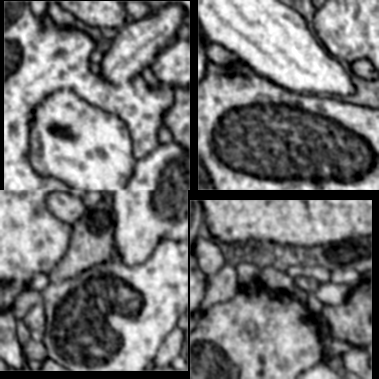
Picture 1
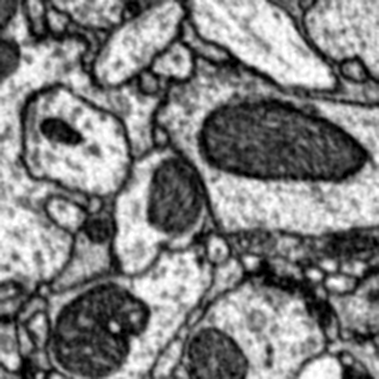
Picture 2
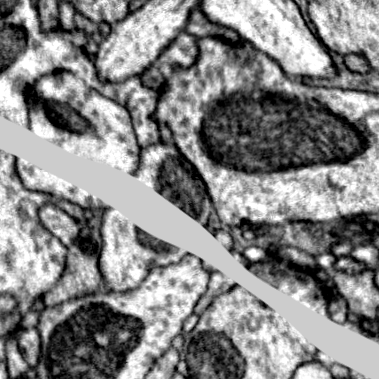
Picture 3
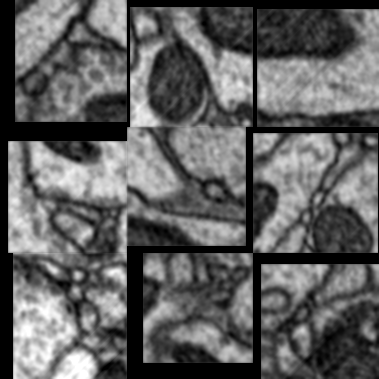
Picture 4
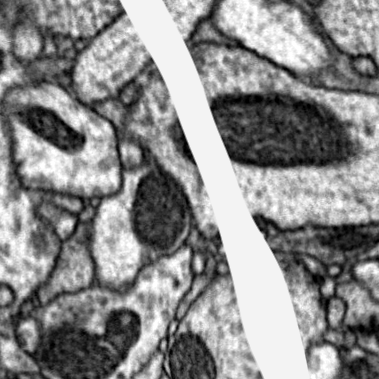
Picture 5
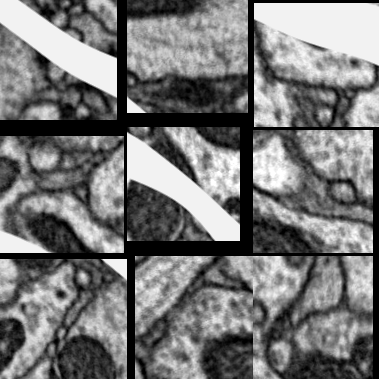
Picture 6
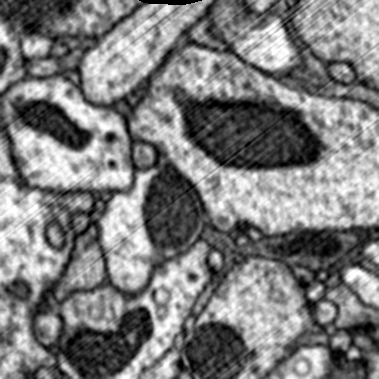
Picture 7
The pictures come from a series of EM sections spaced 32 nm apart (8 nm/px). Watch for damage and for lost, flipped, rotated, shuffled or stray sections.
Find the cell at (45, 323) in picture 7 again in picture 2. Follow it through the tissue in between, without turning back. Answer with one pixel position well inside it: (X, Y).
(38, 326)

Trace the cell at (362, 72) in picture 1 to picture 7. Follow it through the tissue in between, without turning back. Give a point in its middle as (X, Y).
(340, 72)

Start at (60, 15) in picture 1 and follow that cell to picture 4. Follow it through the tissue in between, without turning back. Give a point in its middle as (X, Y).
(203, 279)

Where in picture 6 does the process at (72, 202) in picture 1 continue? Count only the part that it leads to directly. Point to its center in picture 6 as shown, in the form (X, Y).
(324, 114)

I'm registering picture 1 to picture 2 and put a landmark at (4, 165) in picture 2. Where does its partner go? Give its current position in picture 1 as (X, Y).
(8, 166)

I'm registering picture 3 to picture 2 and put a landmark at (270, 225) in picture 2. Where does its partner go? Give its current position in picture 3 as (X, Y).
(275, 216)

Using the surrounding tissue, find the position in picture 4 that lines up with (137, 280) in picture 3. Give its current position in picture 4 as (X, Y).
(272, 144)

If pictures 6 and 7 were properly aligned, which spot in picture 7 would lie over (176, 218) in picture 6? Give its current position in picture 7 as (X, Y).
(195, 219)

